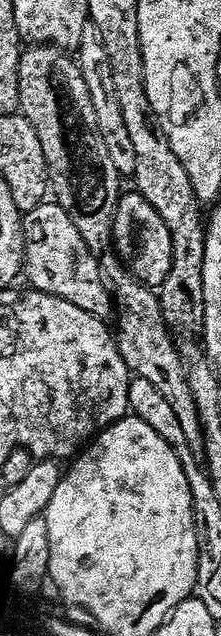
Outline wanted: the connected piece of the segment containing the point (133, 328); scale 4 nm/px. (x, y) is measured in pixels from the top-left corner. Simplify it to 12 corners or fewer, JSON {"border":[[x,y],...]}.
{"border":[[22,50],[20,114],[61,150],[52,202],[100,253],[115,338],[134,376],[203,432],[158,292],[110,246],[119,172],[81,65]]}

